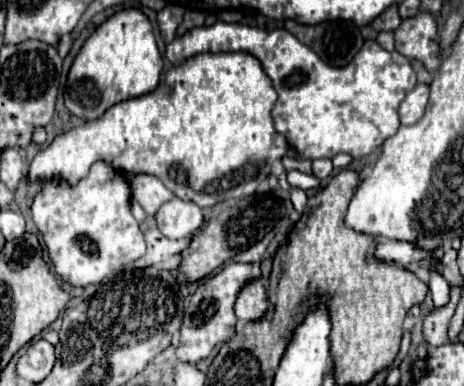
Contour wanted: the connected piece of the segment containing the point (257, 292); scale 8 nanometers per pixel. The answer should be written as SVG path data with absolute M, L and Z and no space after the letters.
M258 279L248 283L236 299L236 317L244 323L262 319L268 313L268 309L270 309L268 289Z

